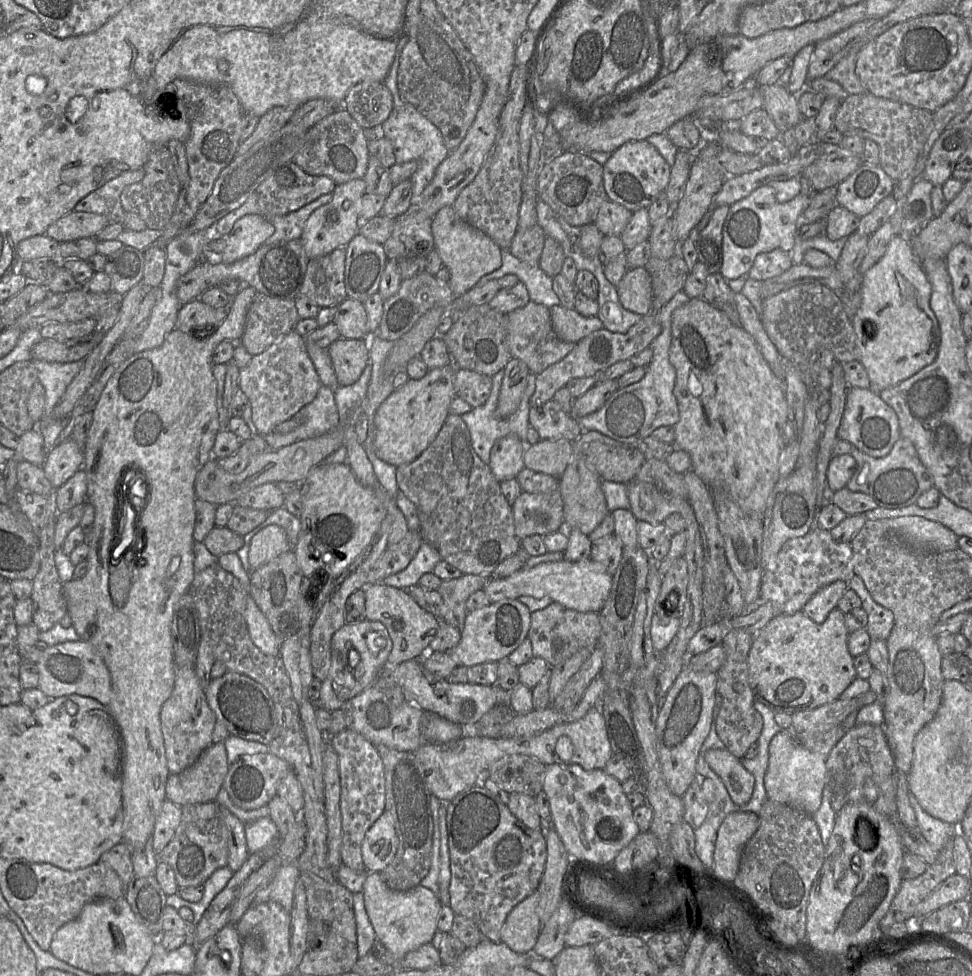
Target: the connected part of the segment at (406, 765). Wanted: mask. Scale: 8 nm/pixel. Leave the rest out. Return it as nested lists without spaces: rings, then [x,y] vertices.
[[[374,745],[383,761],[385,775],[385,810],[393,819],[398,849],[392,862],[379,874],[388,888],[406,891],[426,877],[431,865],[433,819],[430,809],[431,792],[414,763],[412,752],[397,751]]]

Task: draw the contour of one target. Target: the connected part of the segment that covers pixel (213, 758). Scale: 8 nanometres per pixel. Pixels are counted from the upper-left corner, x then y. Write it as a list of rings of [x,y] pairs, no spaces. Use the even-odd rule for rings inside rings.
[[[224,742],[211,744],[190,767],[168,776],[166,799],[178,806],[216,801],[229,764]]]

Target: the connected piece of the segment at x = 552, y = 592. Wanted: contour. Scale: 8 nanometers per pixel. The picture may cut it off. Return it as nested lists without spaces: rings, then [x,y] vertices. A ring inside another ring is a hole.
[[[591,558],[577,562],[562,559],[540,563],[528,569],[522,568],[507,578],[490,580],[483,590],[491,603],[504,599],[518,599],[521,596],[549,596],[553,602],[568,609],[599,613],[610,596],[612,584],[613,576],[607,573],[601,563]]]

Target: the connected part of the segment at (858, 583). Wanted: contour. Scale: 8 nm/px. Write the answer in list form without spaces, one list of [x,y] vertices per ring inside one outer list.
[[[855,575],[848,582],[848,589],[854,590],[862,601],[861,608],[868,616],[866,629],[871,640],[887,640],[894,625],[893,612],[874,601],[860,577]]]

